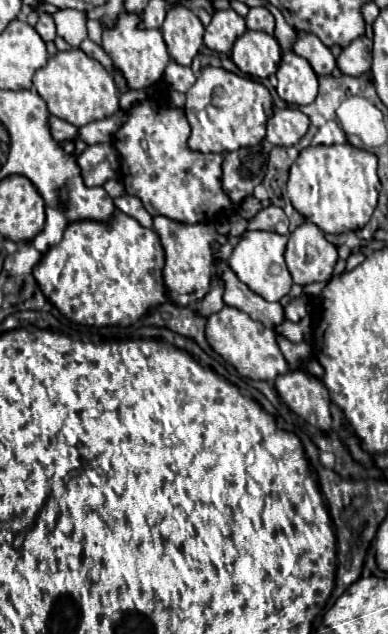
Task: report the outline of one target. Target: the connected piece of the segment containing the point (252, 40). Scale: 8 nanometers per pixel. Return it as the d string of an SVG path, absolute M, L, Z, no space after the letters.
M247 30L243 36L235 40L231 60L243 74L267 78L277 72L281 60L281 46L275 40L275 36L267 32Z

